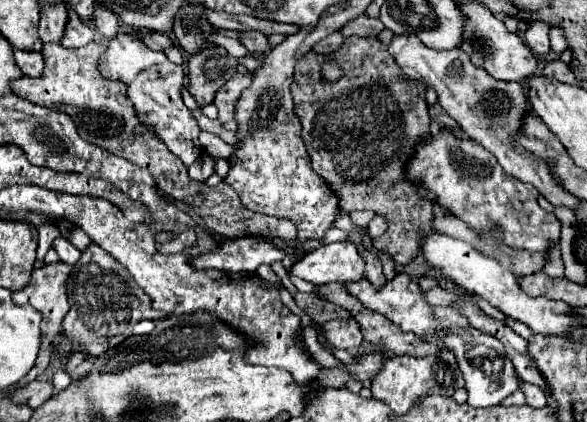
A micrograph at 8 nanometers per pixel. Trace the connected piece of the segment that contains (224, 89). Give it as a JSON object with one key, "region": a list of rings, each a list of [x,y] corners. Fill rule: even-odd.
{"region":[[[235,74],[227,84],[223,84],[217,94],[213,104],[219,110],[219,122],[225,124],[233,118],[233,108],[235,108],[235,98],[239,98],[241,90],[251,84],[251,74]]]}

